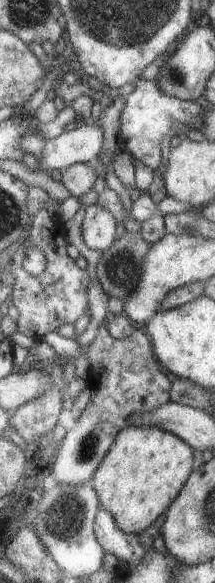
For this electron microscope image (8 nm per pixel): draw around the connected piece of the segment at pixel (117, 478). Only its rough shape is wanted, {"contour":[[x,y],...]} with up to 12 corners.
{"contour":[[128,426],[90,480],[102,510],[142,534],[192,474],[192,448]]}

